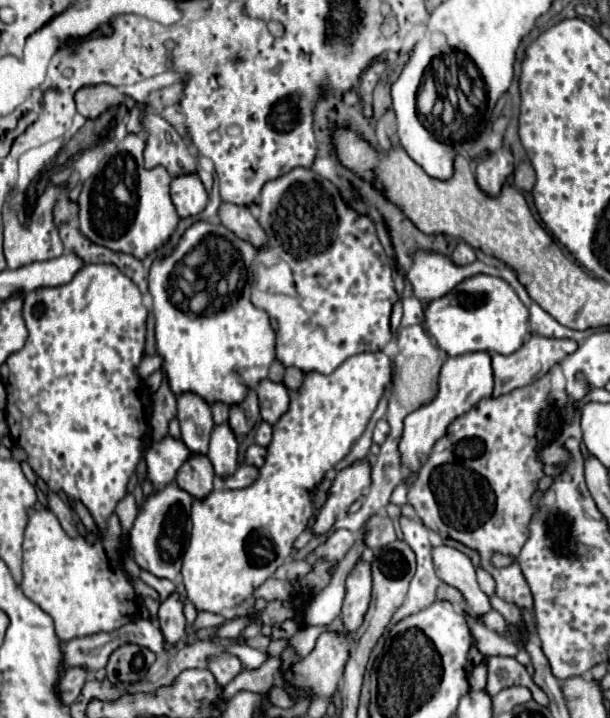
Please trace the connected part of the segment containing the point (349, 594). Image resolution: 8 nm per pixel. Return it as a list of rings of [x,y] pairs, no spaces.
[[[358,561],[356,567],[346,577],[346,597],[342,607],[342,625],[346,635],[354,635],[360,623],[364,621],[370,603],[370,593],[372,593],[370,567],[368,563]]]

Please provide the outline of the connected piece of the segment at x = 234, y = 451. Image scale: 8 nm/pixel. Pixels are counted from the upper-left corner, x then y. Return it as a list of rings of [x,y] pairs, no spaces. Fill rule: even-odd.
[[[228,425],[214,427],[212,437],[210,437],[208,459],[214,467],[214,473],[220,479],[226,479],[236,473],[236,469],[238,469],[238,441],[232,435]]]

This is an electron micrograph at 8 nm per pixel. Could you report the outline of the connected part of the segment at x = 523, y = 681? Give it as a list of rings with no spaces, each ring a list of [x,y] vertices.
[[[488,657],[488,685],[486,693],[490,697],[498,695],[502,689],[524,685],[524,687],[536,687],[532,677],[528,675],[524,665],[518,665],[514,657]]]

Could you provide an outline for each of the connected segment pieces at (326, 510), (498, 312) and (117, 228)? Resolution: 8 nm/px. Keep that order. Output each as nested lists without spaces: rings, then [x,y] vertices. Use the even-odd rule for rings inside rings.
[[[364,461],[356,463],[356,467],[346,467],[344,471],[340,471],[328,491],[326,503],[320,507],[320,511],[314,517],[312,535],[314,537],[326,535],[336,523],[336,517],[342,511],[348,511],[348,507],[358,497],[362,497],[362,489],[368,485],[370,485],[370,469]]]
[[[474,275],[458,283],[444,297],[426,305],[424,329],[450,357],[476,351],[510,355],[522,347],[530,333],[530,313],[504,279]]]
[[[124,137],[124,141],[116,145],[116,151],[106,155],[98,165],[98,171],[82,185],[80,197],[76,201],[80,233],[88,241],[102,245],[114,253],[128,253],[140,261],[164,247],[180,221],[170,201],[172,179],[168,171],[164,171],[164,167],[146,171],[142,149],[144,141],[140,137]],[[116,155],[124,157],[124,169],[116,165]],[[100,197],[106,201],[104,205],[98,203]]]

